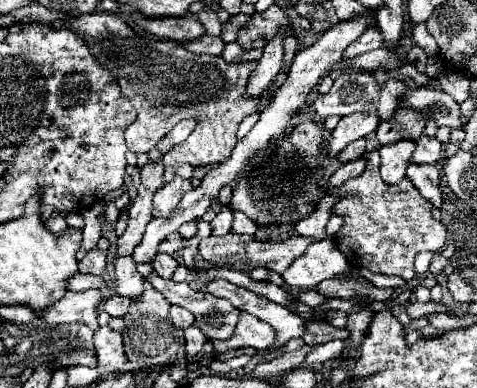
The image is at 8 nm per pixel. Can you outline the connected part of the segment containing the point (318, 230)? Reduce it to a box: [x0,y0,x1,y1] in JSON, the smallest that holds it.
[296,195,338,241]

